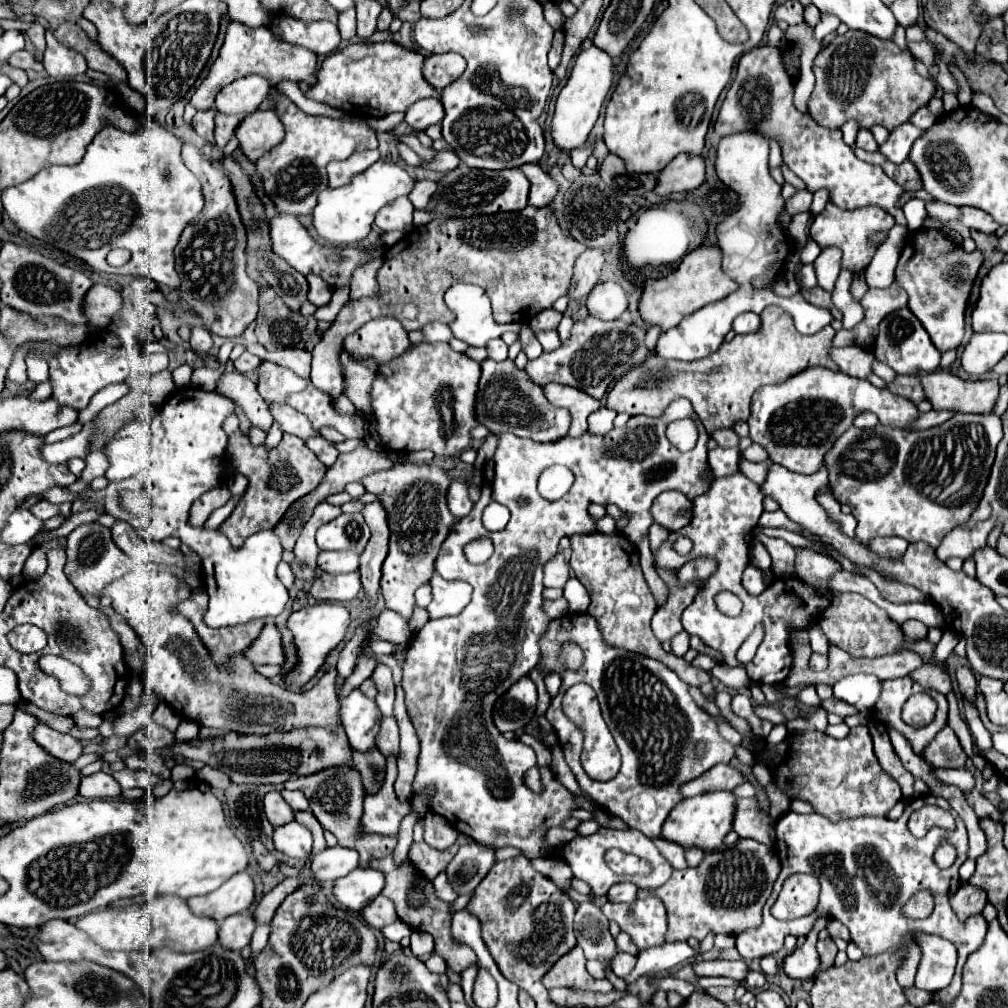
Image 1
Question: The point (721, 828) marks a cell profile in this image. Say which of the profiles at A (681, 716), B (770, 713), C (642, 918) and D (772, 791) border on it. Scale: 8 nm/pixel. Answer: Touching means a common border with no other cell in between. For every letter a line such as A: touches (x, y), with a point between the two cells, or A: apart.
A: touches (668, 815)
B: apart
C: apart
D: apart

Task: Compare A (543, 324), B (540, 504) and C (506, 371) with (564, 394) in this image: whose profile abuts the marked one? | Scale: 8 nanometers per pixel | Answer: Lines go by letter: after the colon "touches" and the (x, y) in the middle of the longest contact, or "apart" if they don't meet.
A: apart
B: touches (577, 436)
C: touches (559, 407)

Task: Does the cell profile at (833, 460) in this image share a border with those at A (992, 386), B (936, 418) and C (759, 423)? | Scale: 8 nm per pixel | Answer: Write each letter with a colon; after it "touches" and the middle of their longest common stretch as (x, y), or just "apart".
A: touches (973, 413)
B: touches (944, 421)
C: touches (833, 444)

